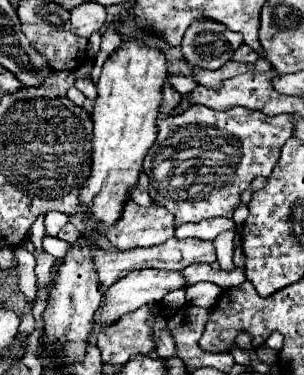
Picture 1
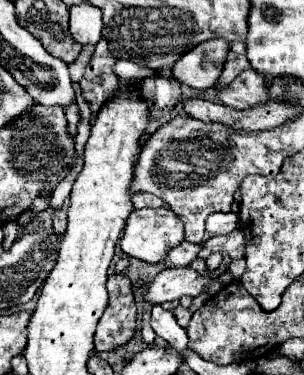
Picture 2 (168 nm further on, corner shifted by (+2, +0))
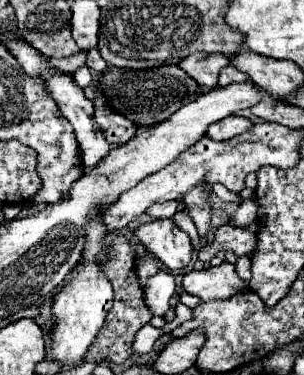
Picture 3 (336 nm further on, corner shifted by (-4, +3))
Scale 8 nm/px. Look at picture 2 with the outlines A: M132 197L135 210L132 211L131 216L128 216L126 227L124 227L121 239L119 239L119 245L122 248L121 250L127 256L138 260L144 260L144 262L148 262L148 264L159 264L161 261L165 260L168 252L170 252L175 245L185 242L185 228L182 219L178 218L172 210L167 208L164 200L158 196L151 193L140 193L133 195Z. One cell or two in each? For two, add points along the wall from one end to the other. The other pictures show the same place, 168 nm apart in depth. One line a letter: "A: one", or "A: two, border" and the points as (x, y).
A: two, border (166, 207), (150, 207), (135, 209)

